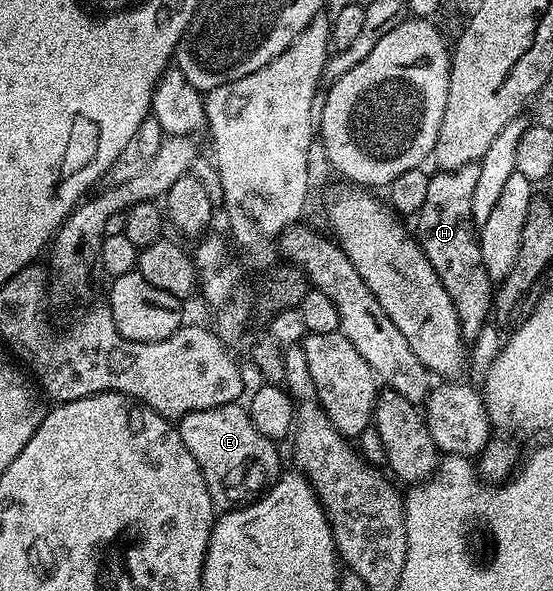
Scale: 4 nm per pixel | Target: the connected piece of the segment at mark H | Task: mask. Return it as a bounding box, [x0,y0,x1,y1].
[413,163,493,342]

